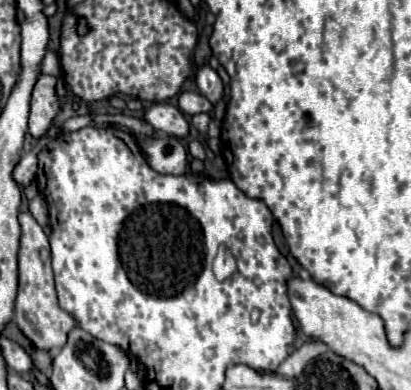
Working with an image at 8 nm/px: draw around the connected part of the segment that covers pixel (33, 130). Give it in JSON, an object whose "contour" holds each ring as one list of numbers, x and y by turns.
{"contour":[[39,75,31,97,31,115,29,115,29,133,35,139,43,139,53,125,53,119,59,115,59,95,57,79,51,75]]}

